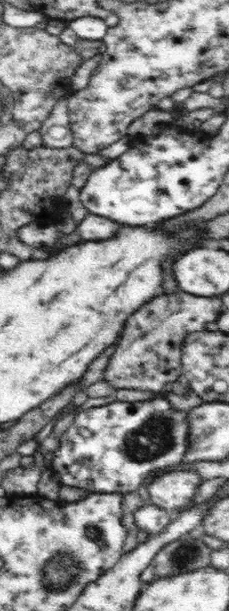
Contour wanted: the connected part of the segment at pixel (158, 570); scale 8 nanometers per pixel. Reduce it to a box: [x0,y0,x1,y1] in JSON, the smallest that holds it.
[141,535,212,585]

